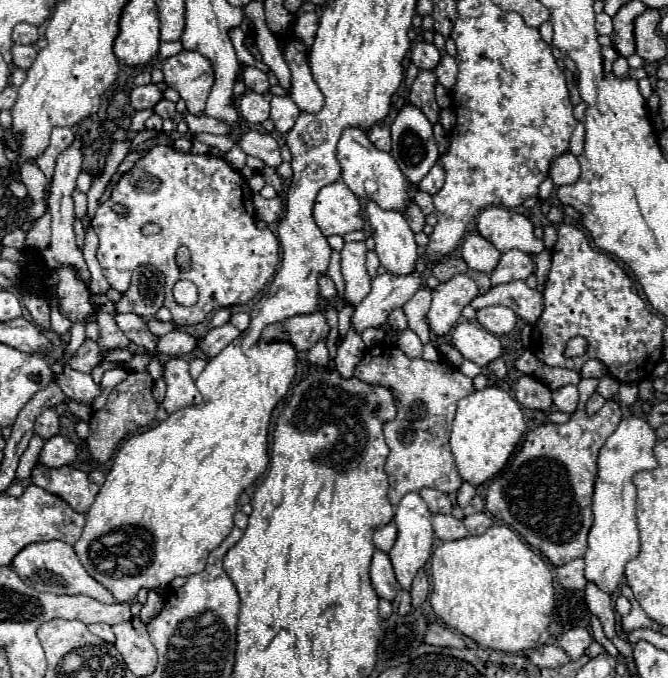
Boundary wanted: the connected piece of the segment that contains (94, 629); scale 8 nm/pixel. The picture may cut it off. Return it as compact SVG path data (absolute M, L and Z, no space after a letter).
M93 623L93 625L89 625L89 631L97 637L101 637L103 641L109 641L109 643L115 641L115 633L107 623Z

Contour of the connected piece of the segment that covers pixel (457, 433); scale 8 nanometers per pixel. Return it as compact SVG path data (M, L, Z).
M487 385L485 389L459 399L451 429L451 451L455 455L455 465L463 481L479 487L481 483L497 475L515 451L523 431L525 419L521 405L507 391Z

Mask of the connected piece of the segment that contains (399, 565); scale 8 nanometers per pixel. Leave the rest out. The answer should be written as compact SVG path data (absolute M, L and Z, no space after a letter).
M407 493L397 511L395 511L395 525L397 525L397 541L393 545L393 549L389 551L389 557L393 561L393 569L397 575L397 581L403 589L411 587L411 581L415 577L415 573L427 563L429 555L431 555L431 547L433 547L433 527L431 527L431 511L425 505L425 501L419 497L419 493Z

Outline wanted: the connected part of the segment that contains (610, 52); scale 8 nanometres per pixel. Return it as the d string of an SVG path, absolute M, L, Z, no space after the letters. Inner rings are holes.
M612 46L602 47L601 53L603 55L603 67L605 74L612 71L613 62L619 57L618 52Z

